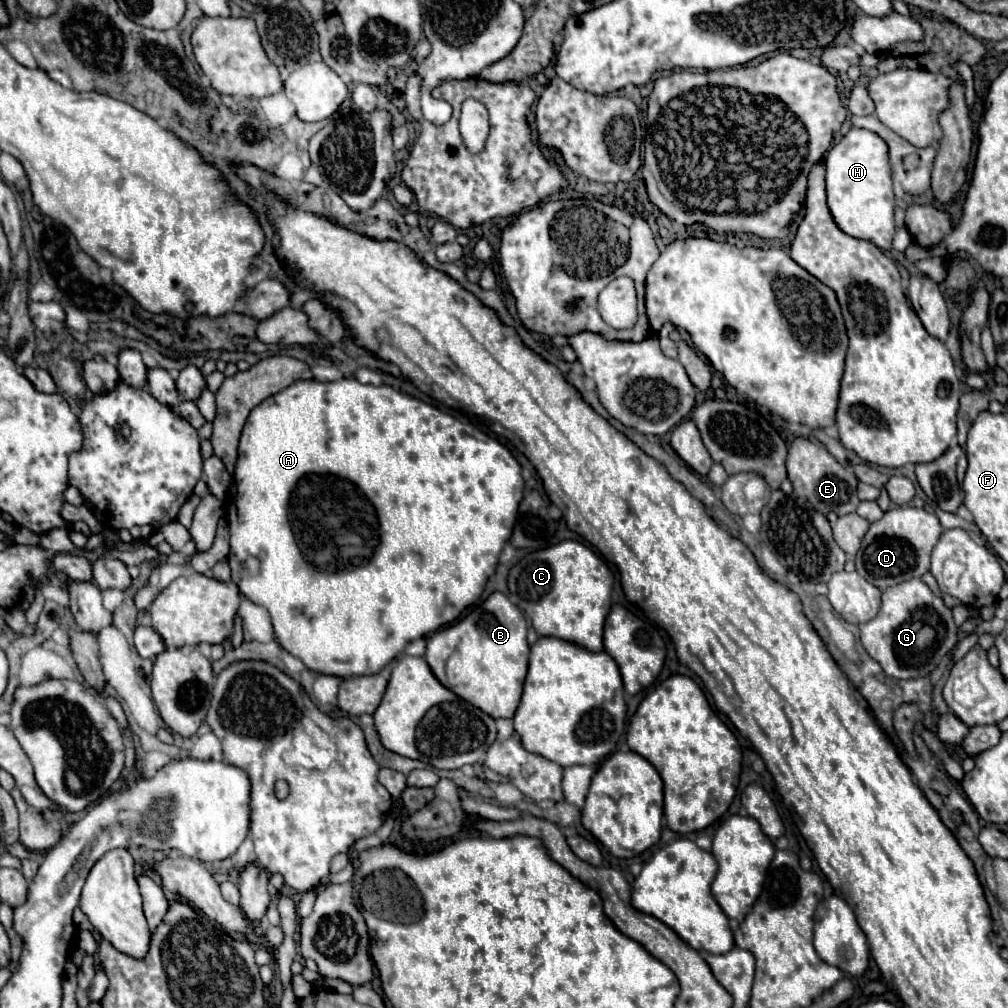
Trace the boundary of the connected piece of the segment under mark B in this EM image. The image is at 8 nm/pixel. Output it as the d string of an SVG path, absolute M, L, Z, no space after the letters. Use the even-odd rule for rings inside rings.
M494 592L480 606L474 606L456 624L450 624L434 632L432 636L428 636L426 662L430 664L440 684L444 684L448 690L452 690L462 700L468 700L472 706L480 708L492 718L512 718L520 704L522 684L524 684L526 670L528 670L530 646L526 642L526 632L528 632L528 622L524 614L502 592Z

